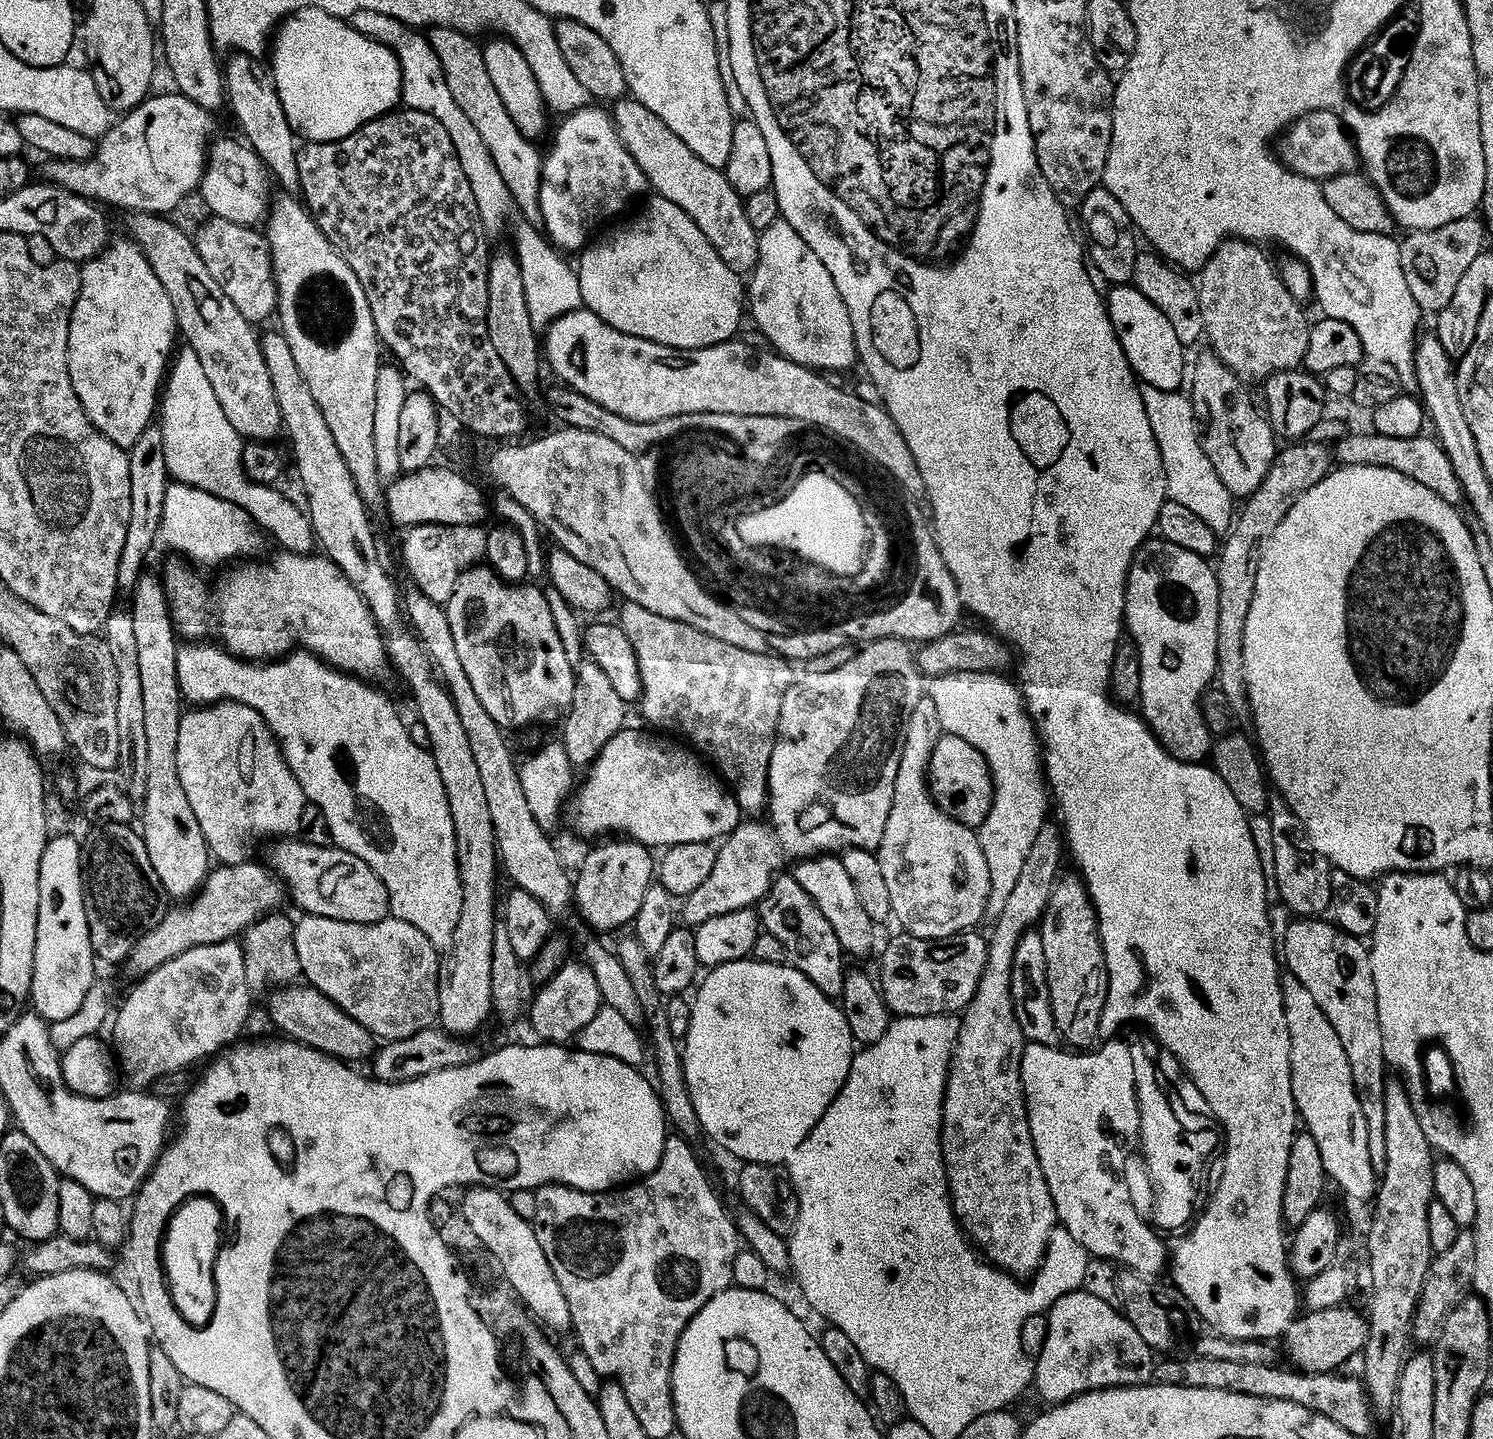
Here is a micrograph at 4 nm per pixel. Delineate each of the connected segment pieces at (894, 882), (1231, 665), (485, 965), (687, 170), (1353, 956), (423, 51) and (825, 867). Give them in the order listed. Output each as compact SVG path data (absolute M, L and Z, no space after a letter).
M926 694L917 697L904 720L898 775L894 777L894 802L890 802L890 818L886 818L886 830L882 830L882 842L876 852L890 893L894 920L911 936L927 940L946 938L955 932L975 929L976 923L985 919L990 894L990 870L986 870L986 857L982 854L979 835L962 822L950 818L950 814L943 812L932 801L932 795L928 792L928 762L934 750L934 742L938 742L941 735L934 700Z
M1312 438L1303 442L1292 442L1281 447L1271 466L1266 470L1266 478L1243 501L1223 537L1214 560L1214 571L1218 584L1218 626L1216 630L1216 674L1215 683L1220 683L1220 692L1228 703L1228 708L1236 716L1247 717L1248 691L1244 686L1242 670L1242 634L1246 624L1246 614L1250 610L1250 598L1254 594L1254 578L1258 570L1260 547L1264 539L1286 518L1286 510L1310 490L1330 471L1330 452Z
M482 798L476 800L449 799L450 814L454 822L454 838L456 839L456 865L460 871L460 889L462 890L462 910L458 914L458 926L454 926L454 938L443 953L440 961L440 985L438 986L438 1002L440 1003L439 1027L461 1038L471 1037L488 1016L493 1015L492 991L490 990L490 958L492 943L498 927L498 896L496 900L496 872L498 876L498 857L496 839L494 838L494 822L490 822L488 803Z
M621 98L611 105L610 115L626 150L630 150L630 154L634 158L634 162L638 162L642 174L646 174L655 195L670 198L670 202L674 202L674 206L682 206L682 210L686 210L686 214L690 214L690 218L694 218L698 230L702 230L702 234L706 234L710 246L714 246L714 250L718 250L718 254L722 258L722 262L726 262L726 266L730 266L738 274L751 273L758 258L758 232L753 226L750 226L750 221L746 218L745 201L734 190L734 186L730 186L723 171L702 162L702 158L698 158L698 154L694 154L694 150L690 150L690 146L686 146L686 142L682 142L682 138L678 138L678 134L674 134L674 130L670 130L670 126L666 126L666 122L662 122L662 118L658 118L658 114L646 110L646 106L642 106L642 102L631 98Z
M1296 918L1291 921L1293 924L1284 932L1284 948L1282 944L1282 960L1287 971L1306 990L1310 990L1314 1002L1330 1018L1330 1026L1334 1026L1334 1031L1338 1038L1342 1038L1342 1050L1346 1050L1346 1062L1350 1062L1350 1074L1354 1078L1354 1090L1358 1094L1358 1103L1362 1106L1362 1115L1366 1118L1366 1138L1368 1139L1368 1149L1370 1150L1370 1162L1377 1165L1379 1163L1380 1139L1382 1138L1382 1030L1378 1026L1378 1006L1376 1005L1376 995L1374 994L1374 982L1372 981L1372 971L1368 965L1369 949L1364 948L1359 939L1349 936L1346 932L1341 932L1335 923L1324 918Z
M358 10L351 16L350 23L358 34L366 34L371 40L385 44L398 58L402 70L400 99L403 107L422 110L422 114L438 118L446 128L446 134L450 134L458 162L462 162L462 171L466 173L466 182L470 182L470 190L474 192L483 231L494 232L502 227L514 213L512 195L506 190L506 182L502 182L502 174L498 174L498 166L494 166L494 158L490 158L490 150L486 150L486 142L482 142L478 130L474 130L474 122L470 122L470 118L462 114L462 106L454 102L454 94L450 94L450 86L446 86L442 74L442 62L438 62L438 54L434 54L434 46L430 46L427 35L410 24L403 24L398 18L390 18L390 14L381 14L379 10Z
M824 854L819 858L804 858L799 861L796 869L791 869L790 874L814 898L818 910L826 917L826 922L834 926L834 934L838 934L838 942L844 947L849 957L864 956L872 948L876 940L874 921L866 914L862 902L858 902L858 893L854 890L854 882L846 874L846 866L842 866L840 856Z

